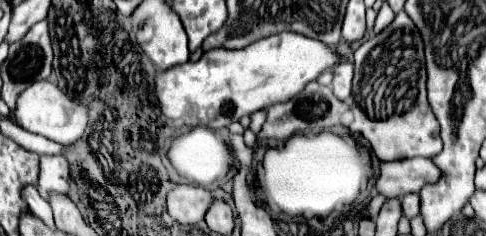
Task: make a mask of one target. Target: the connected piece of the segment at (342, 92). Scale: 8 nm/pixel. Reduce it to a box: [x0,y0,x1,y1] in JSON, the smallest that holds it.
[333,62,353,100]

